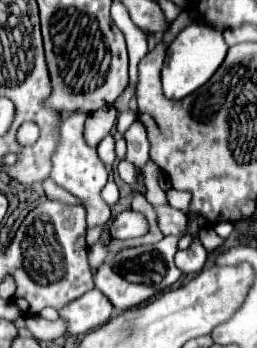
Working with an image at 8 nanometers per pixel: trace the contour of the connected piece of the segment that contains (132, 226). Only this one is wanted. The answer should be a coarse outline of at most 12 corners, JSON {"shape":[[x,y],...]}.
{"shape":[[131,209],[119,213],[109,235],[119,241],[147,233],[147,219]]}

